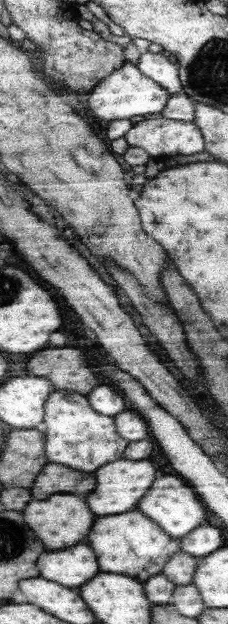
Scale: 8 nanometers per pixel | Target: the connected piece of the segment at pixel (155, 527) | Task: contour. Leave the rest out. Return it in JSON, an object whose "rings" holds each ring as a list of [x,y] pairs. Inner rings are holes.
{"rings":[[[141,511],[105,515],[96,519],[96,531],[92,531],[92,539],[88,539],[88,543],[96,547],[103,572],[132,576],[141,582],[162,574],[169,559],[183,549],[179,539],[168,535],[163,527]]]}

